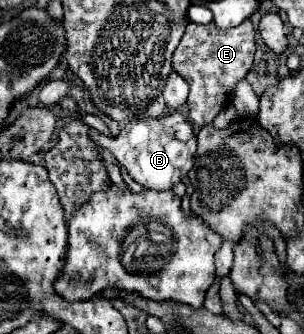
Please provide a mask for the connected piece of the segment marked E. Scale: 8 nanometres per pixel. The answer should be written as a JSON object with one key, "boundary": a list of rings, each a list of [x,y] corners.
{"boundary":[[[243,21],[237,27],[219,31],[213,23],[197,25],[189,23],[183,39],[179,41],[171,63],[173,69],[189,83],[187,119],[193,127],[209,125],[223,107],[227,107],[235,87],[245,79],[255,55],[255,29],[251,21]]]}

